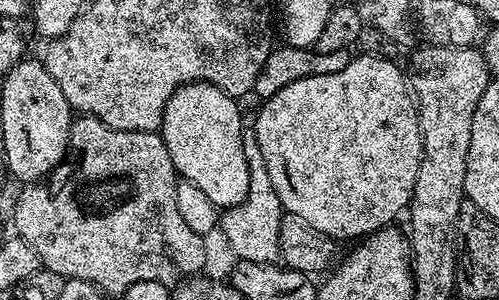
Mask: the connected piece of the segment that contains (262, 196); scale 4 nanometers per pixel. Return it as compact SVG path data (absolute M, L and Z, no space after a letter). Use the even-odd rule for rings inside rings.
M247 126L243 129L243 149L245 150L245 162L249 166L249 190L247 197L236 204L233 208L228 208L221 216L221 232L227 239L227 244L236 252L239 260L248 260L258 264L273 264L280 259L279 251L279 224L284 218L285 209L277 190L273 190L273 178L269 178L269 170L265 170L265 158L261 158L261 146L257 146L257 134L254 127Z

